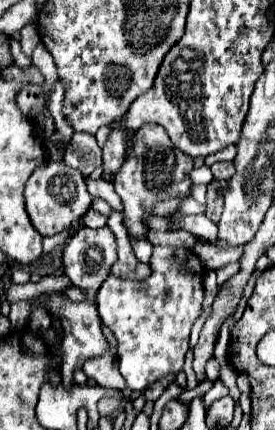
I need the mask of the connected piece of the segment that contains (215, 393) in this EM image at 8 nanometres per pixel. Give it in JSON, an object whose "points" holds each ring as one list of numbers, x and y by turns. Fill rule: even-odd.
{"points":[[216,379,216,381,212,383,212,387,210,387,210,391,204,395,204,405,210,407,212,401,216,401,216,399,220,399,220,397,224,397,224,395,228,395,228,387,226,387,220,379]]}

